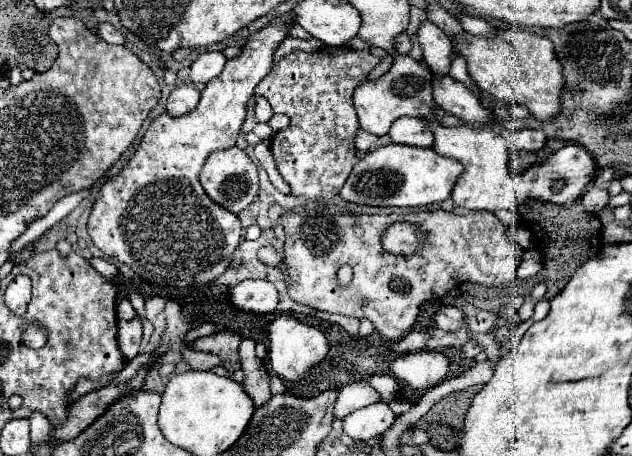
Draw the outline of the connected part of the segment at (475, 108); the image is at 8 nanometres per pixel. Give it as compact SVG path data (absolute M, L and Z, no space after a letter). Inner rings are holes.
M433 76L433 98L437 106L441 106L445 112L459 116L465 124L485 124L493 122L493 116L489 110L485 110L477 96L463 86L461 82L447 76Z

